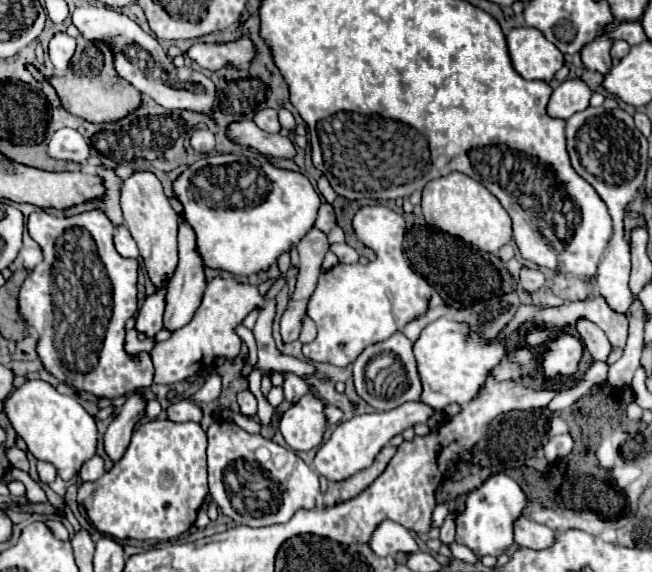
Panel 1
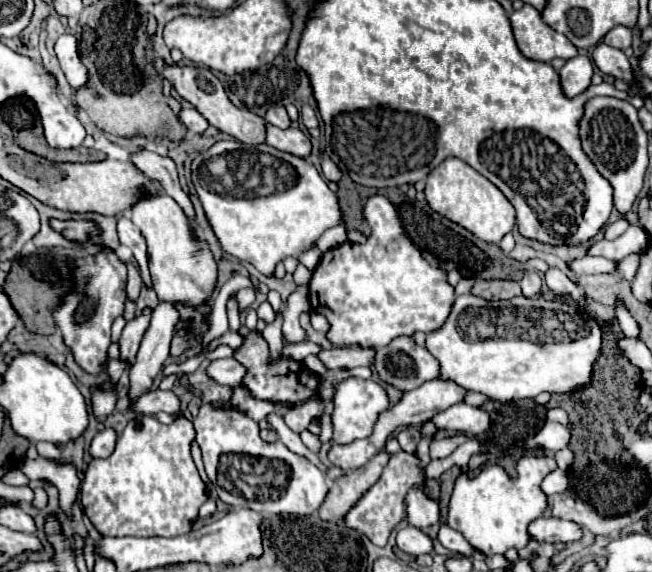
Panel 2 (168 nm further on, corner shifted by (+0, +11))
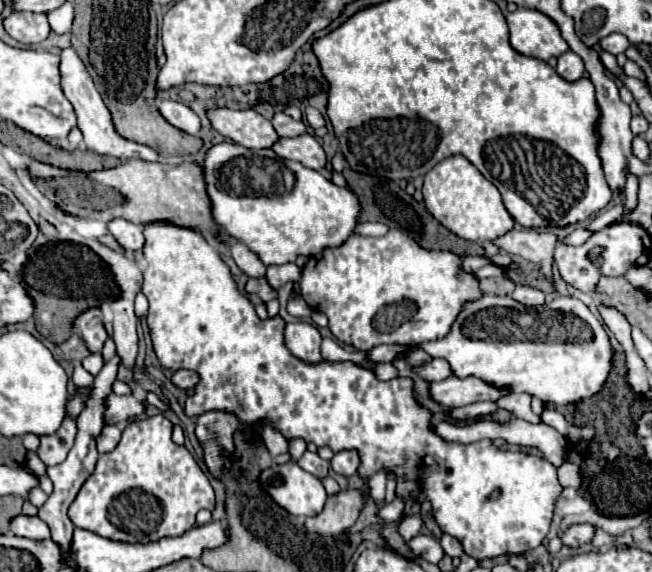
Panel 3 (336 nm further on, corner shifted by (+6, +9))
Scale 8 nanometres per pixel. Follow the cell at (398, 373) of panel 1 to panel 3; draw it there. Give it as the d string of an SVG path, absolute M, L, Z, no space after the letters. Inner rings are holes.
M433 358L425 364L419 364L419 366L411 366L411 370L427 380L427 382L439 382L439 380L445 380L451 376L451 368L449 368L449 362L445 362L443 358Z

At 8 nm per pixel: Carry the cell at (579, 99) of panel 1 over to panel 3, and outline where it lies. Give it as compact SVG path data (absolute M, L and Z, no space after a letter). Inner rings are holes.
M565 52L559 56L559 64L557 64L557 74L567 80L567 82L575 82L579 78L583 78L583 72L585 72L585 66L583 66L583 60L575 54L575 52Z

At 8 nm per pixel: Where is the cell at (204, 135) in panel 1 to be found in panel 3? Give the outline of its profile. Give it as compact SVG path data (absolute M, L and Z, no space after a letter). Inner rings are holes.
M165 98L159 102L159 112L169 124L173 124L175 128L183 132L193 134L193 136L199 132L199 116L187 104Z

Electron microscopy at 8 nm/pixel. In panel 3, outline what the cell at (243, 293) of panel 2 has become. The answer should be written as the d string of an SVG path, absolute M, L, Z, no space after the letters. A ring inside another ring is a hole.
M265 277L256 278L254 281L253 278L249 278L245 284L245 292L257 294L265 303L278 296L278 292L269 286Z

